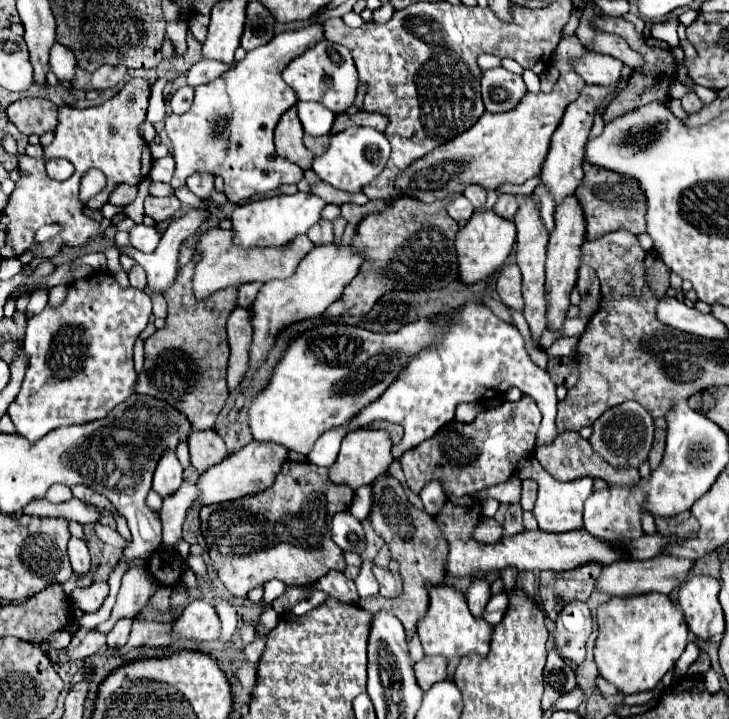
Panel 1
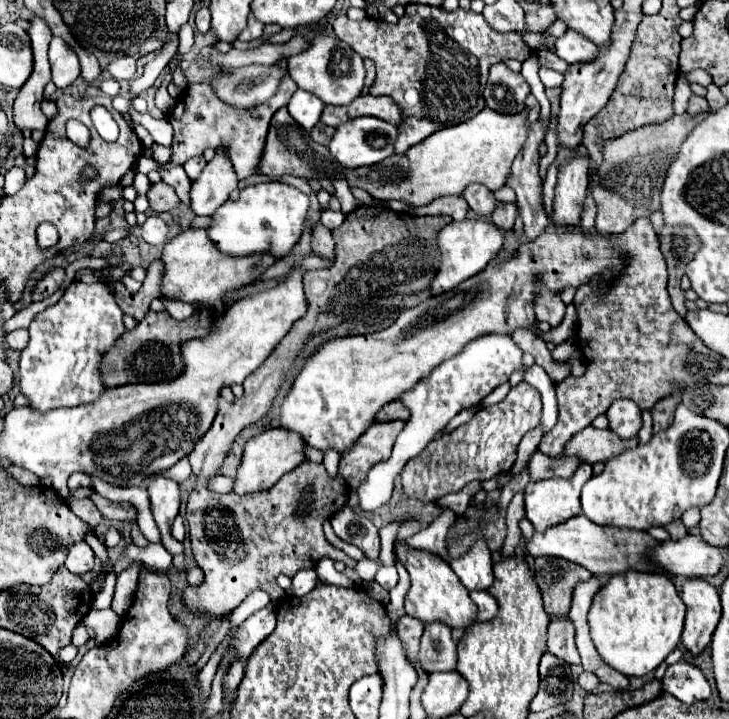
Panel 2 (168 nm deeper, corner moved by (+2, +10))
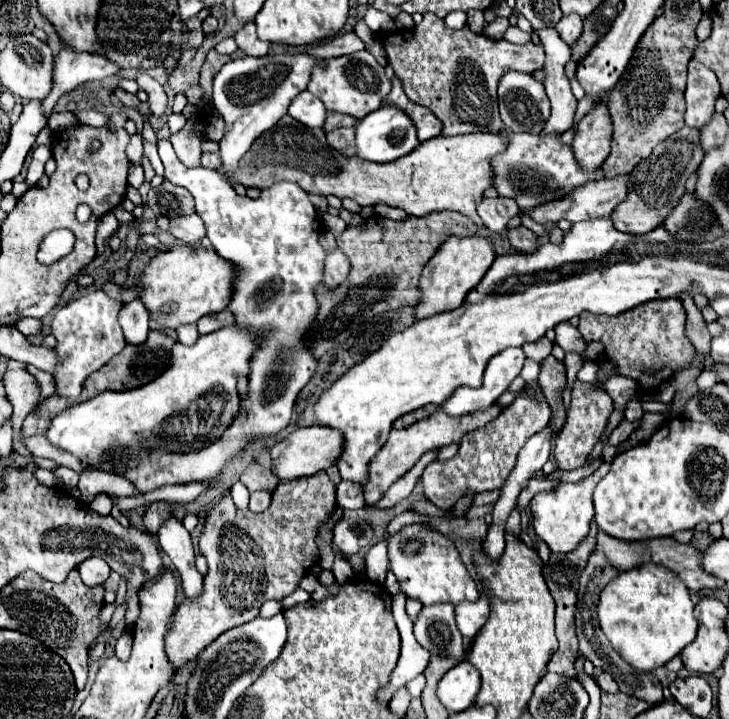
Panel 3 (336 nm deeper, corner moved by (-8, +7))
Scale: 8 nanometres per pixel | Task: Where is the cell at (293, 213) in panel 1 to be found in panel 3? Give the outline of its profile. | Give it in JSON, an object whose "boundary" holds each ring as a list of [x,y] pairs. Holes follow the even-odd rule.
{"boundary":[[[159,139],[157,145],[159,145],[159,157],[163,161],[165,171],[163,171],[163,175],[155,175],[152,178],[151,187],[158,187],[164,179],[167,179],[175,185],[185,187],[193,195],[195,205],[197,205],[197,215],[201,215],[201,219],[207,227],[207,237],[209,237],[213,249],[235,267],[237,279],[233,283],[233,295],[231,295],[231,303],[227,305],[227,309],[235,315],[237,325],[255,327],[257,331],[263,331],[263,335],[259,339],[259,347],[257,347],[255,355],[251,355],[251,373],[249,373],[247,395],[241,397],[239,413],[235,415],[235,423],[231,423],[231,427],[227,427],[227,431],[223,433],[223,439],[211,443],[211,447],[205,447],[203,451],[191,451],[189,455],[175,455],[171,451],[151,449],[147,443],[139,443],[137,449],[127,451],[125,463],[123,461],[103,463],[101,471],[117,473],[117,469],[123,469],[121,477],[127,477],[127,481],[133,483],[133,487],[139,493],[147,493],[147,491],[159,489],[163,485],[185,485],[185,483],[193,483],[193,481],[213,479],[213,477],[221,475],[223,469],[235,457],[239,457],[239,453],[249,443],[253,443],[257,439],[273,437],[289,425],[293,403],[295,403],[299,391],[311,379],[313,371],[317,369],[317,359],[313,357],[313,353],[307,345],[307,337],[309,337],[309,329],[315,321],[315,315],[319,311],[315,289],[323,281],[323,265],[325,265],[325,255],[327,255],[323,251],[323,247],[319,245],[321,227],[317,223],[317,211],[311,205],[309,195],[303,189],[299,189],[299,185],[281,181],[269,189],[263,189],[259,199],[249,199],[245,195],[239,195],[217,171],[205,169],[205,167],[197,167],[197,169],[185,167],[177,159],[171,141]]]}

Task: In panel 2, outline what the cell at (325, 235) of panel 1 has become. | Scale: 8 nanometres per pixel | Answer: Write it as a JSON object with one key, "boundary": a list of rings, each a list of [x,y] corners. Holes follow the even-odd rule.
{"boundary":[[[315,224],[311,248],[313,248],[313,254],[317,254],[321,258],[335,258],[335,244],[333,244],[331,230],[325,228],[323,224]]]}

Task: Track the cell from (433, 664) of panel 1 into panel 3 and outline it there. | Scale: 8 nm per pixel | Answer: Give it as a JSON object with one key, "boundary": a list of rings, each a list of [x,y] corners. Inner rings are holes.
{"boundary":[[[451,603],[423,607],[415,619],[415,637],[431,655],[457,657],[459,661],[465,659]]]}

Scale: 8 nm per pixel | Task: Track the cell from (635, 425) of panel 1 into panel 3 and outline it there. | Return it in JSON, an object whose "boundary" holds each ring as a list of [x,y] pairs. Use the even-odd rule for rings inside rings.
{"boundary":[[[631,399],[627,403],[627,411],[625,411],[625,419],[627,421],[637,421],[639,417],[643,417],[643,409],[641,409],[641,401],[639,399]]]}

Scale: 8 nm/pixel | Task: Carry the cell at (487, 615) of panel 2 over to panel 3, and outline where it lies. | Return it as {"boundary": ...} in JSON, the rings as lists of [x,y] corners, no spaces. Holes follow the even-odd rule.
{"boundary":[[[481,595],[475,603],[455,605],[455,621],[463,637],[475,637],[489,617],[489,599]]]}

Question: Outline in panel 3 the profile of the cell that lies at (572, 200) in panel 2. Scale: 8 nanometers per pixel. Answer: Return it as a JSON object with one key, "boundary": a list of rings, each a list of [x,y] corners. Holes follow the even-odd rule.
{"boundary":[[[605,103],[591,107],[589,113],[579,121],[573,139],[573,151],[585,171],[595,171],[603,165],[605,157],[609,155],[611,131],[611,117],[607,115]]]}

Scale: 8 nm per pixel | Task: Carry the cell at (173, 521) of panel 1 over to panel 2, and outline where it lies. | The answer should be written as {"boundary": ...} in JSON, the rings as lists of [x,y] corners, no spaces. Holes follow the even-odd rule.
{"boundary":[[[213,476],[207,482],[207,488],[215,490],[215,492],[231,492],[231,486],[233,486],[233,482],[227,476]]]}

